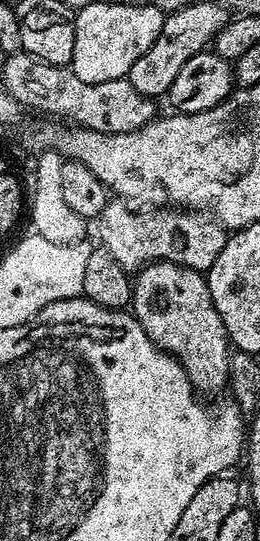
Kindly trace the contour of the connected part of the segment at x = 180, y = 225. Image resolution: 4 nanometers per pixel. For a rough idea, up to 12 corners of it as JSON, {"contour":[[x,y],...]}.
{"contour":[[108,201],[98,246],[124,272],[205,273],[229,235],[190,209]]}

